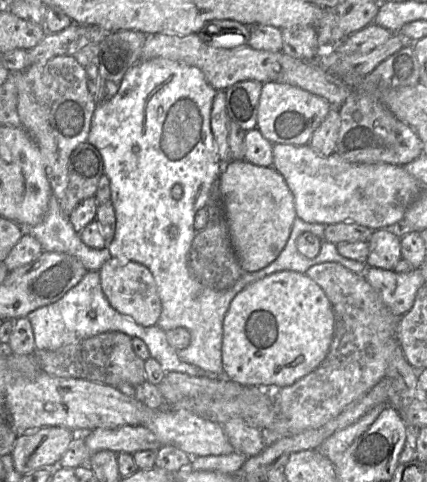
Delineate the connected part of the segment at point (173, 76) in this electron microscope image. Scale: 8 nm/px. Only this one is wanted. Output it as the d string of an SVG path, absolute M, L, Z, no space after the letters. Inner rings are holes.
M166 58L140 60L134 64L125 73L116 95L106 102L97 103L87 139L87 142L100 152L104 174L110 181L111 203L116 215L116 231L113 240L101 250L86 246L53 194L43 220L35 226L23 228L23 233L28 232L35 237L43 251L65 253L76 257L87 271L99 271L101 266L112 257L134 261L147 267L154 277L162 304L157 326L165 332L183 327L190 333L190 344L185 349L177 351L178 358L202 370L223 374L221 349L224 317L233 298L245 287L267 275L283 270L306 273L311 266L323 262L337 262L354 273L362 275L365 274L368 266L366 262L343 257L339 254L336 244L323 240L325 225L307 223L296 217L287 243L279 256L259 271L243 273L230 289L212 290L201 285L190 275L187 256L197 233L194 227L195 214L200 208L206 207L224 166L211 128L212 104L217 92L218 90L206 81L203 72L197 67ZM172 227L178 230L175 238L169 235ZM304 232L311 232L323 240L319 254L313 259L306 258L297 249L297 238Z

